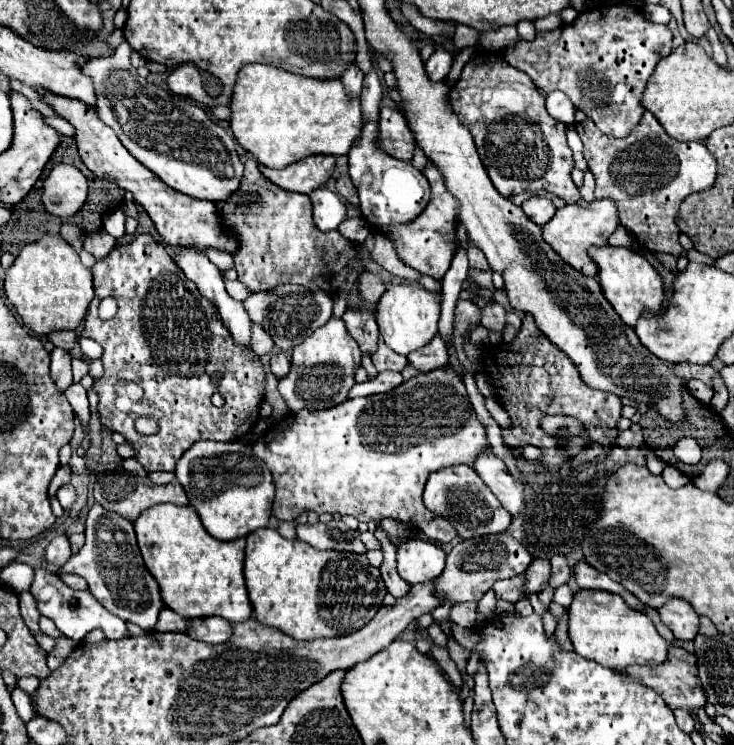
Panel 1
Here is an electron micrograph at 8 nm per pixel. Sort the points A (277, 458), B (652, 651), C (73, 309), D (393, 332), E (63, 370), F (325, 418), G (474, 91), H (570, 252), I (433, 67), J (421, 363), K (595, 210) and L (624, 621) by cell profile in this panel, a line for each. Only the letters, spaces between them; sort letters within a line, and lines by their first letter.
A F
B L
C
D
E
G
H K
I
J

